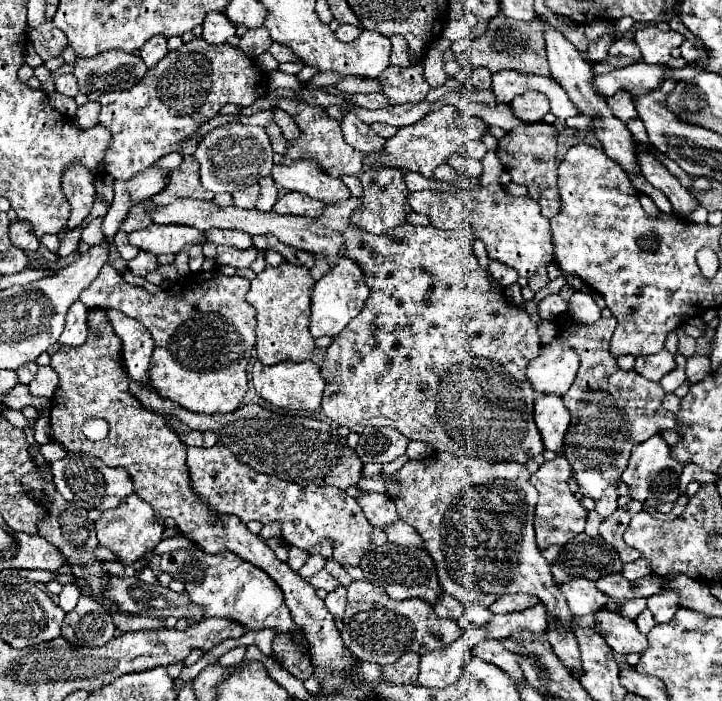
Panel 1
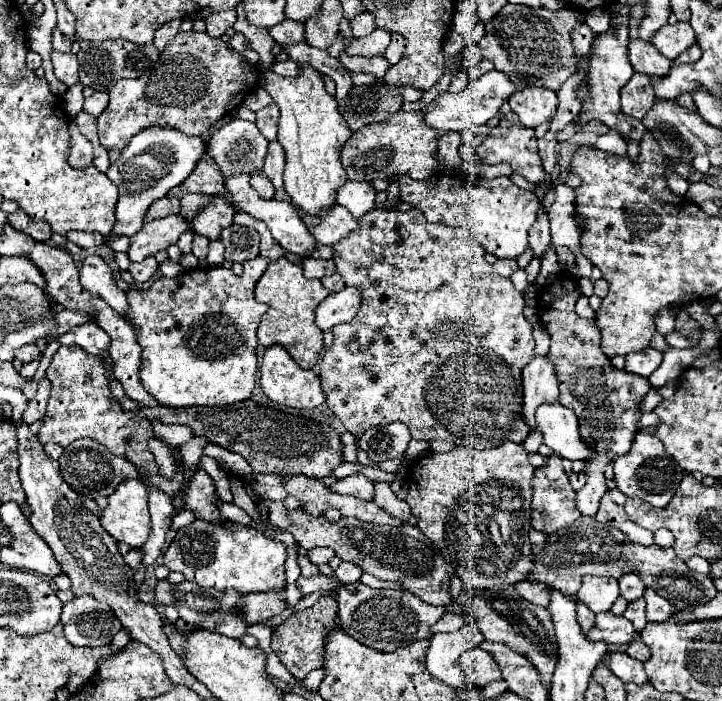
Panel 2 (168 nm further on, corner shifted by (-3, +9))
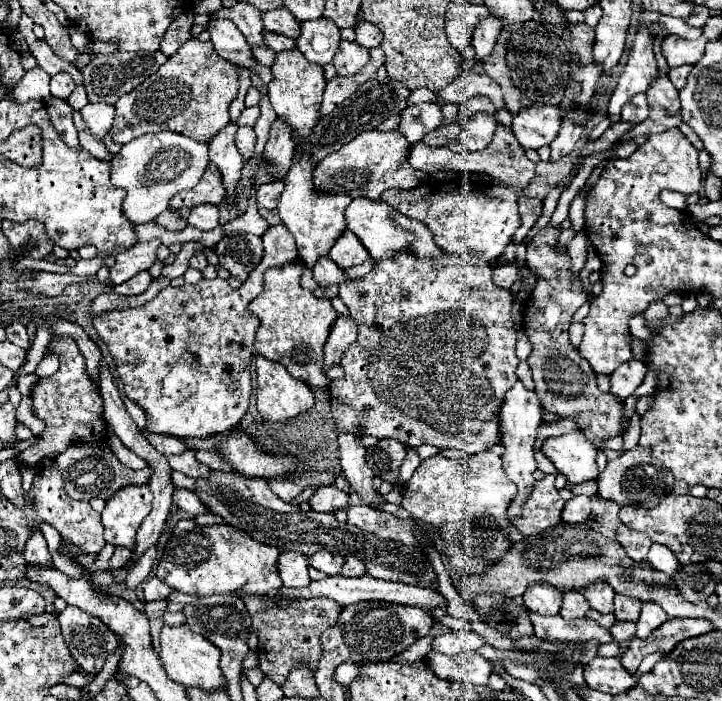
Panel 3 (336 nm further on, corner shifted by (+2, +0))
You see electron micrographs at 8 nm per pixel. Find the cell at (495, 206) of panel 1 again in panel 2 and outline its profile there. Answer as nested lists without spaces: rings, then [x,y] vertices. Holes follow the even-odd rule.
[[[438,172],[434,174],[430,180],[412,180],[410,176],[400,176],[400,200],[408,202],[412,208],[418,208],[424,212],[428,222],[434,224],[444,224],[450,228],[466,228],[470,230],[470,234],[476,238],[476,242],[490,254],[494,254],[496,258],[518,258],[526,246],[528,246],[528,230],[534,224],[536,216],[538,216],[538,198],[532,190],[524,190],[520,186],[516,186],[510,178],[494,178],[494,180],[486,180],[486,178],[478,178],[476,184],[466,182],[462,184],[462,180],[446,174],[446,172]]]

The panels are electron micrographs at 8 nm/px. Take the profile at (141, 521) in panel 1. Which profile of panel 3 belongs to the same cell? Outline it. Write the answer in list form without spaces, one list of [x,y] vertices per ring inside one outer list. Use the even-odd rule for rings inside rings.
[[[145,485],[125,487],[125,491],[117,491],[113,499],[107,501],[103,509],[103,527],[105,541],[115,547],[125,547],[129,551],[135,549],[135,535],[141,521],[149,515],[153,495]]]

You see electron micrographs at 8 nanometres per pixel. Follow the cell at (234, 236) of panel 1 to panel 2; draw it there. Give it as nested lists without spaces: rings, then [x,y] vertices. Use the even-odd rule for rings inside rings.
[[[214,196],[212,202],[202,206],[202,210],[198,210],[196,218],[192,220],[194,230],[208,240],[218,240],[220,232],[232,224],[232,216],[234,208],[230,206],[230,202],[224,200],[224,196]]]

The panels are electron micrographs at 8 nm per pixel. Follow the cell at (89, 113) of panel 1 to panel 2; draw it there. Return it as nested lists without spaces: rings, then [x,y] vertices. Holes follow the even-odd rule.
[[[94,92],[84,100],[84,112],[102,112],[108,106],[108,94],[106,92]]]

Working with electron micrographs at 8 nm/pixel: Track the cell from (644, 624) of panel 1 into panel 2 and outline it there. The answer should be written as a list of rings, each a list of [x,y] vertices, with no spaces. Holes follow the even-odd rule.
[[[640,598],[636,602],[630,602],[628,608],[626,608],[626,612],[624,612],[624,618],[628,618],[632,622],[632,626],[634,626],[636,632],[640,632],[646,626],[644,606],[646,606],[646,602],[644,602],[644,598]]]

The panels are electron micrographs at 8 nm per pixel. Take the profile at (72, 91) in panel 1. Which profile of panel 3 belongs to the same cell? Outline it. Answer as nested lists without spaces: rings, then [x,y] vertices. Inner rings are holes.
[[[61,71],[55,77],[51,77],[51,95],[59,97],[59,99],[67,99],[75,89],[75,83],[71,79],[69,73]]]

